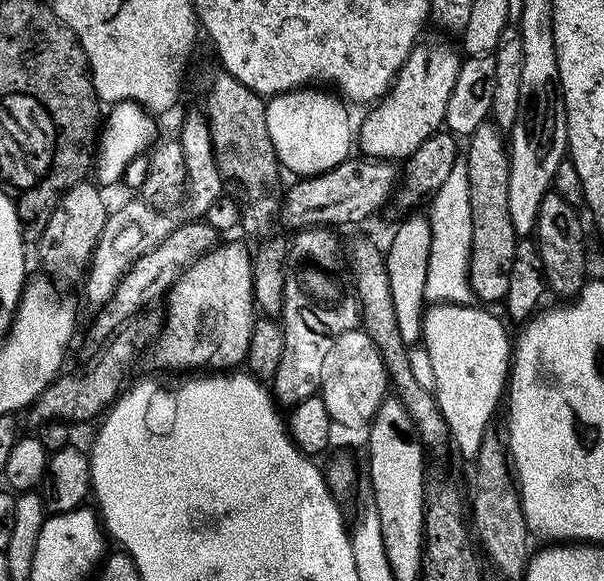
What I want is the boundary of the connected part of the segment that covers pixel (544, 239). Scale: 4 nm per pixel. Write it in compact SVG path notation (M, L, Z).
M550 192L540 205L536 221L540 265L544 267L544 280L549 291L568 300L580 293L586 285L584 278L584 228L573 203Z

